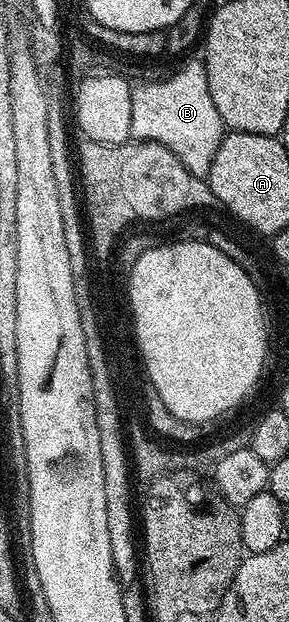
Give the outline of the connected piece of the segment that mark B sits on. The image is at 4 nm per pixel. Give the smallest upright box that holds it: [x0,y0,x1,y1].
[131,62,225,176]

